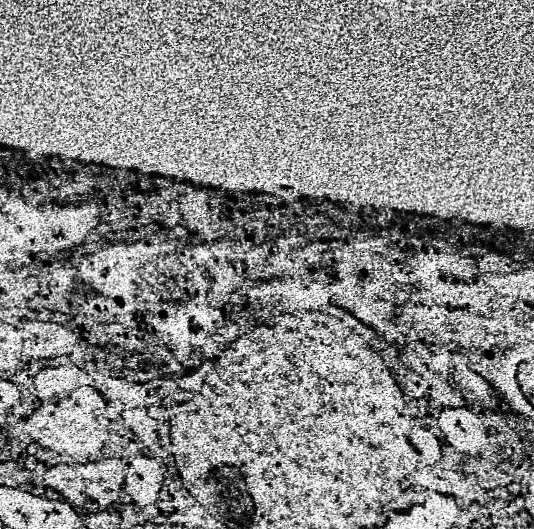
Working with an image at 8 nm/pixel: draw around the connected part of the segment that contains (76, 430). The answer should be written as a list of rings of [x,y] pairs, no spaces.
[[[78,387],[56,403],[42,403],[26,421],[28,435],[34,443],[64,457],[88,457],[98,453],[108,441],[108,425],[106,403],[94,387]]]

